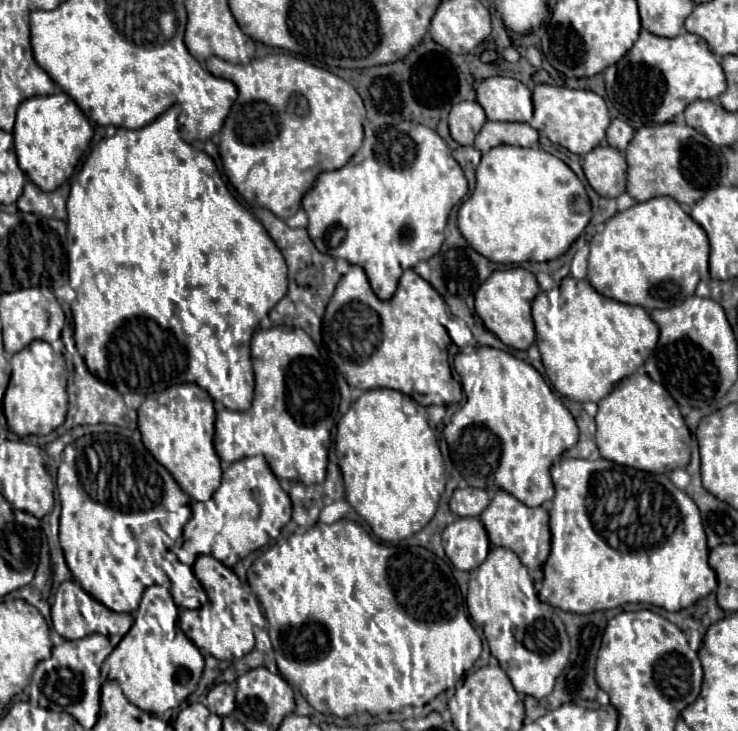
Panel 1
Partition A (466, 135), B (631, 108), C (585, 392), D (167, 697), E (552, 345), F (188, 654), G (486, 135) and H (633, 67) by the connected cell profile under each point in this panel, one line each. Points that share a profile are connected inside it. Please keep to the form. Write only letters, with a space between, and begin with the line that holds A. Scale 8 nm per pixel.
A
B H
C E
D F
G

